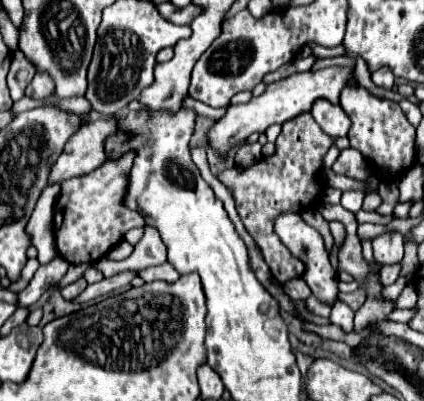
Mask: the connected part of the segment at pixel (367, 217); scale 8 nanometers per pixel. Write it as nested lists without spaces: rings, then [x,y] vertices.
[[[360,210],[355,214],[358,225],[363,223],[373,223],[373,224],[388,224],[390,223],[394,217],[393,215],[381,216],[377,212],[366,212],[364,210]]]

